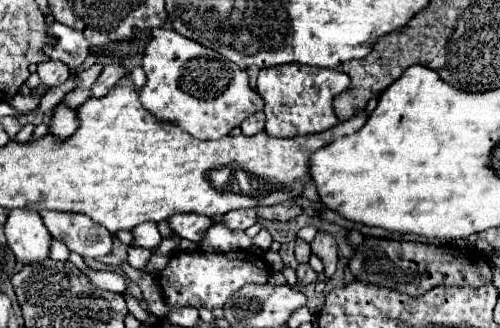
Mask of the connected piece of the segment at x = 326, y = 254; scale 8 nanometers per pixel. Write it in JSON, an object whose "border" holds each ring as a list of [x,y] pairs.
{"border":[[[316,233],[310,247],[312,247],[312,253],[322,259],[326,277],[332,277],[336,271],[336,251],[338,251],[336,241],[328,233]]]}

